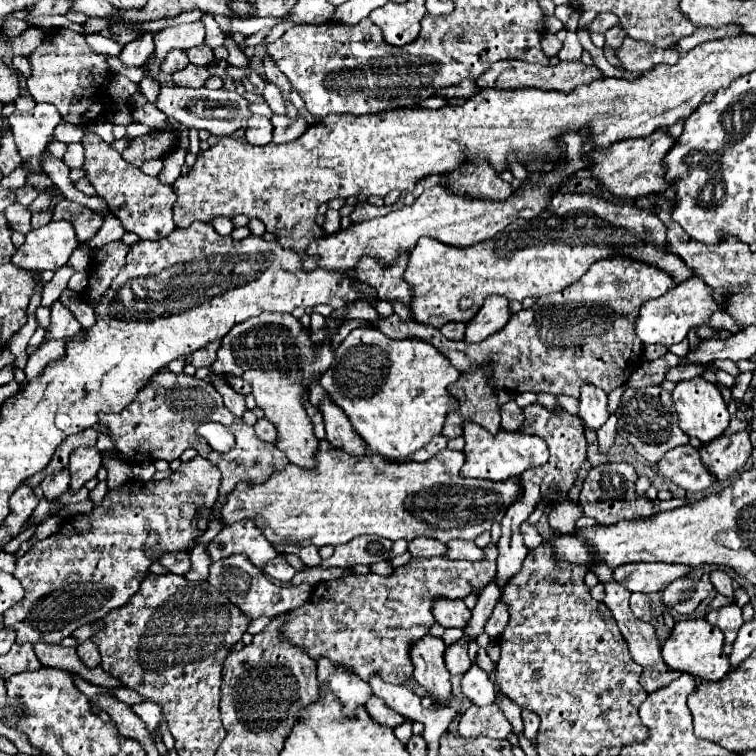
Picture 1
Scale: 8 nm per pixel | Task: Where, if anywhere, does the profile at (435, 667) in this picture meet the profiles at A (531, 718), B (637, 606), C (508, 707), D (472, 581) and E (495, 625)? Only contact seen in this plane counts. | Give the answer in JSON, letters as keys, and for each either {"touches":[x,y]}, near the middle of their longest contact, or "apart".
{"A":"apart","B":"apart","C":"apart","D":{"touches":[409,653]},"E":"apart"}

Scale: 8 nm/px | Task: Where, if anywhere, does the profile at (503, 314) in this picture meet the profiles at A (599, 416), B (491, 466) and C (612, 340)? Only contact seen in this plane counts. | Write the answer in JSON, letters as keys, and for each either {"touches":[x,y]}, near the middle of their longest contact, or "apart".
{"A":"apart","B":"apart","C":{"touches":[488,336]}}

